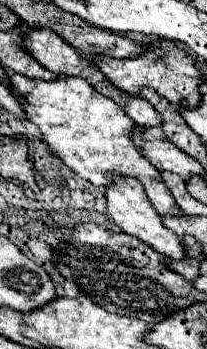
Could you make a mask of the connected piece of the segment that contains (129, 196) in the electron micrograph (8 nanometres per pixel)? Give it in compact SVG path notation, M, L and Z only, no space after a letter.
M115 175L113 185L109 185L107 191L105 191L105 197L107 197L109 217L121 227L123 233L129 233L129 235L145 241L149 247L153 247L155 251L163 253L165 257L171 257L171 259L183 259L185 257L185 247L183 247L181 237L177 233L171 233L171 229L167 229L163 225L161 215L147 201L147 195L143 193L143 185L137 179Z

